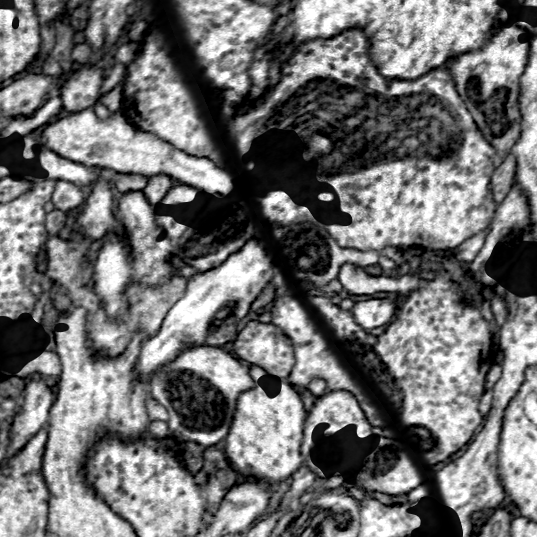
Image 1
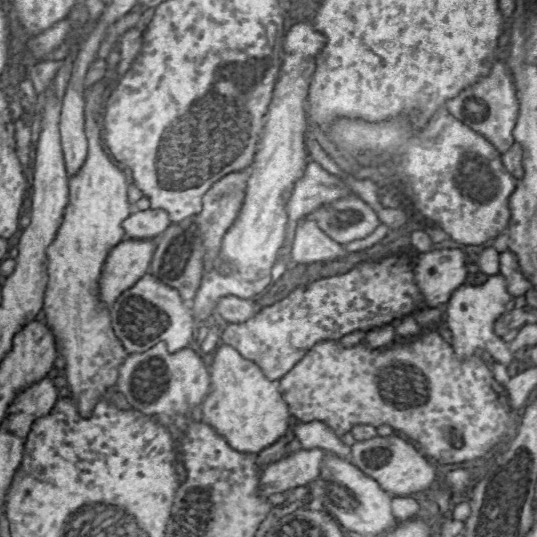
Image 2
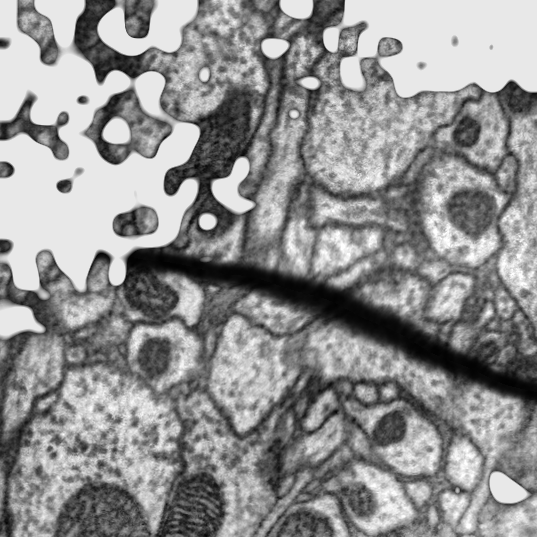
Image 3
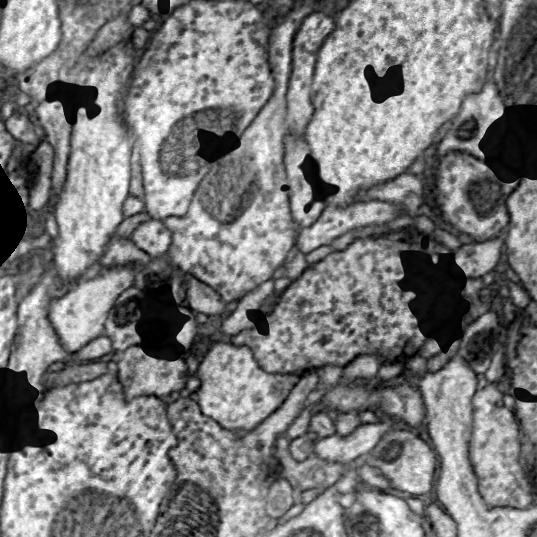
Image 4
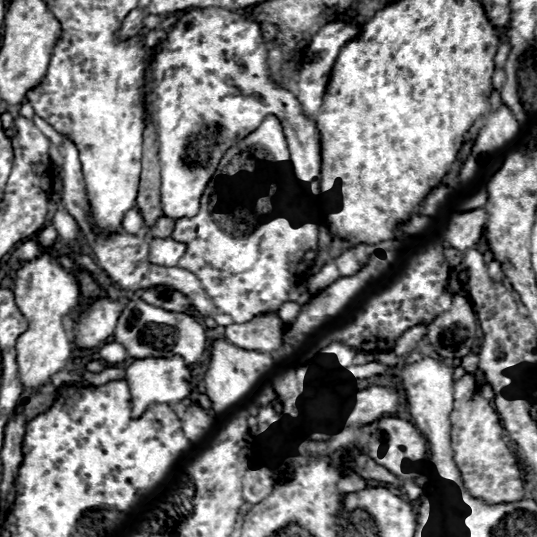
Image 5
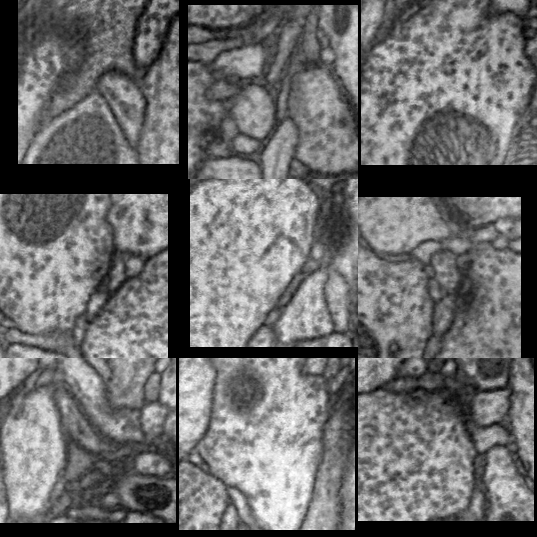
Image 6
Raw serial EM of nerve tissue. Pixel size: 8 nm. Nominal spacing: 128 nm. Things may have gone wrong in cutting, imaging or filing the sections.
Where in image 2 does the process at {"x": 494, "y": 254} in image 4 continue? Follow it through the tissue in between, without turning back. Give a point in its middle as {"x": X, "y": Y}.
{"x": 438, "y": 273}

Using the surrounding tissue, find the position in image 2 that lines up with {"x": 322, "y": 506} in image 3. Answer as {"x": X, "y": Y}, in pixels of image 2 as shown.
{"x": 319, "y": 515}

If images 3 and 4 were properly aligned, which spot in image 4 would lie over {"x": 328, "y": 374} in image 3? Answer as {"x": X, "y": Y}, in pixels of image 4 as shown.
{"x": 316, "y": 411}

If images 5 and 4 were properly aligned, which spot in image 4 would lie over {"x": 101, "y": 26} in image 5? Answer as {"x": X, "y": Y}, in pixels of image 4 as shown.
{"x": 96, "y": 22}

